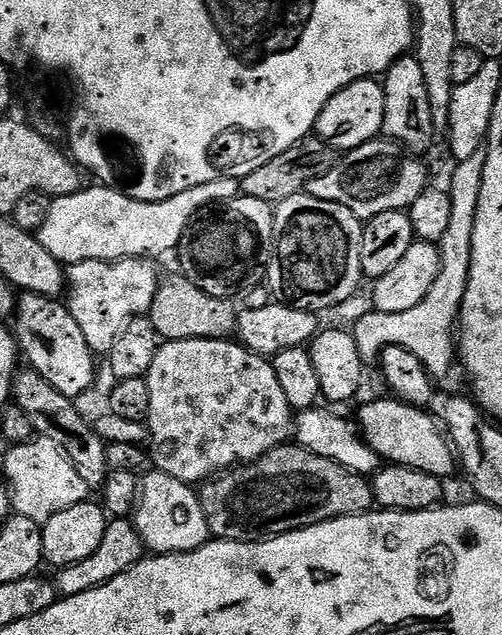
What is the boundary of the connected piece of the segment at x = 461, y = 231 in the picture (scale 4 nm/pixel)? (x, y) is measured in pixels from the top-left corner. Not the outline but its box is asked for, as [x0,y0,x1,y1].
[353,150,486,379]

